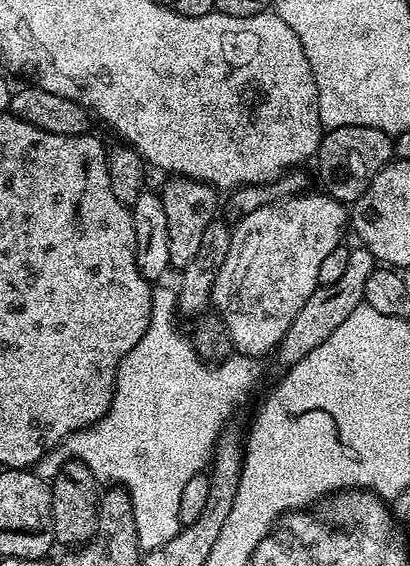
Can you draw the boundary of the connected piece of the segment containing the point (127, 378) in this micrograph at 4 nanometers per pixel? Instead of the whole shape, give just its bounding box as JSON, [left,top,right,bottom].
[60,287,259,550]

